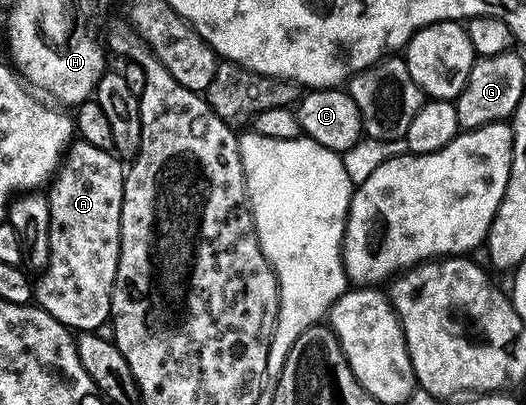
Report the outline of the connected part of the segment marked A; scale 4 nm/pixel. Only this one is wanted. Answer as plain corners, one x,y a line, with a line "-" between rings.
80,140
74,141
65,151
56,174
51,179
51,185
47,190
49,200
49,261
44,267
41,279
35,282
35,302
42,310
45,310
55,320
59,320
64,326
73,332
96,332
101,325
108,323
109,309
111,308
111,296
113,295
113,281
117,271
117,262
121,259
121,205
123,204
123,188
125,187
126,167
122,159
116,153
95,148
95,144
87,144

